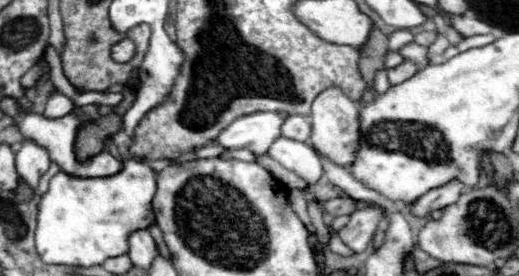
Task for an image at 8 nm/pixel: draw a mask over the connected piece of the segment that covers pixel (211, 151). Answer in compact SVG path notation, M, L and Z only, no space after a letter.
M205 145L205 147L201 147L201 149L197 149L195 153L197 153L197 157L201 157L201 159L211 159L211 157L219 157L219 155L223 155L227 149L223 149L221 145Z

